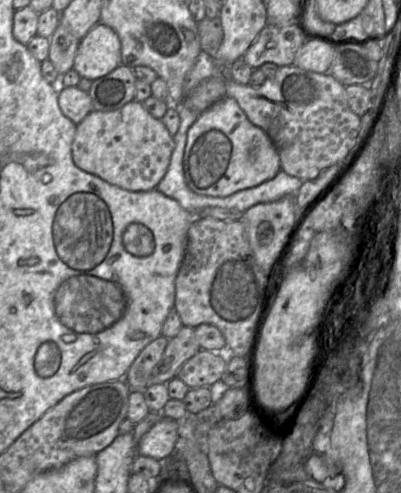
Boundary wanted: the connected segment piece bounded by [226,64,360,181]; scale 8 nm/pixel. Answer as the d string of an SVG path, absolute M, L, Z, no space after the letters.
M291 64L279 67L273 77L266 78L258 87L240 85L229 78L226 93L238 102L251 123L271 138L279 153L281 169L302 181L313 179L326 168L342 163L357 143L360 117L348 104L345 86L330 73L316 73Z

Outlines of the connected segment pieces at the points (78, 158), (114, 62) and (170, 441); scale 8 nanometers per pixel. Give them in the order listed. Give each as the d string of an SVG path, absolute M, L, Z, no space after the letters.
M133 100L114 111L92 110L77 124L72 159L78 168L111 185L146 192L156 189L166 174L173 149L173 137L162 121L148 113L141 102Z
M99 22L80 41L73 68L82 78L94 81L112 72L121 62L117 33Z
M162 417L146 432L137 445L137 454L159 461L168 460L178 447L178 423Z

